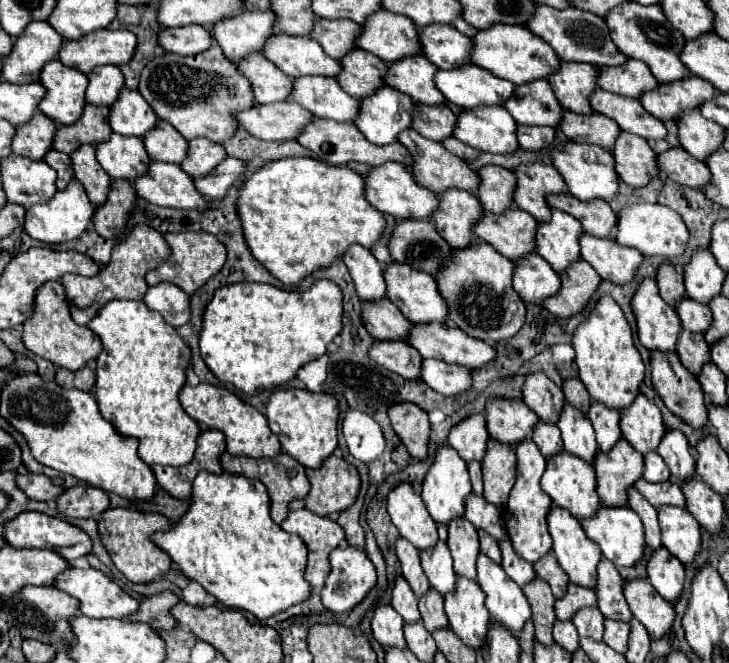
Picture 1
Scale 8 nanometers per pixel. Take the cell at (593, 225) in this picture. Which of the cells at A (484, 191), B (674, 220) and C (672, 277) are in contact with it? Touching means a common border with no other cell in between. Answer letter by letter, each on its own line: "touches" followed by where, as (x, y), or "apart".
A: apart
B: touches (614, 226)
C: apart

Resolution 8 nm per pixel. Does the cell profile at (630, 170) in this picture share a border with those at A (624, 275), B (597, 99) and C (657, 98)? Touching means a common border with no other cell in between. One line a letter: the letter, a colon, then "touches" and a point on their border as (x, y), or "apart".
A: apart
B: touches (635, 134)
C: apart

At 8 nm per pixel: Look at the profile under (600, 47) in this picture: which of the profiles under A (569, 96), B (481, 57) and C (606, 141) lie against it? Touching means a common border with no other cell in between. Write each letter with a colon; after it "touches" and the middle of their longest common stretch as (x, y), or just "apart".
A: touches (580, 62)
B: touches (543, 41)
C: apart

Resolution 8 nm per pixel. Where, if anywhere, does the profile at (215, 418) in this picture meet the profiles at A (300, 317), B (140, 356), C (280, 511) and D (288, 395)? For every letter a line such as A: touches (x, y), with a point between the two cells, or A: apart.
A: touches (229, 387)
B: touches (183, 408)
C: touches (251, 456)
D: touches (272, 431)

